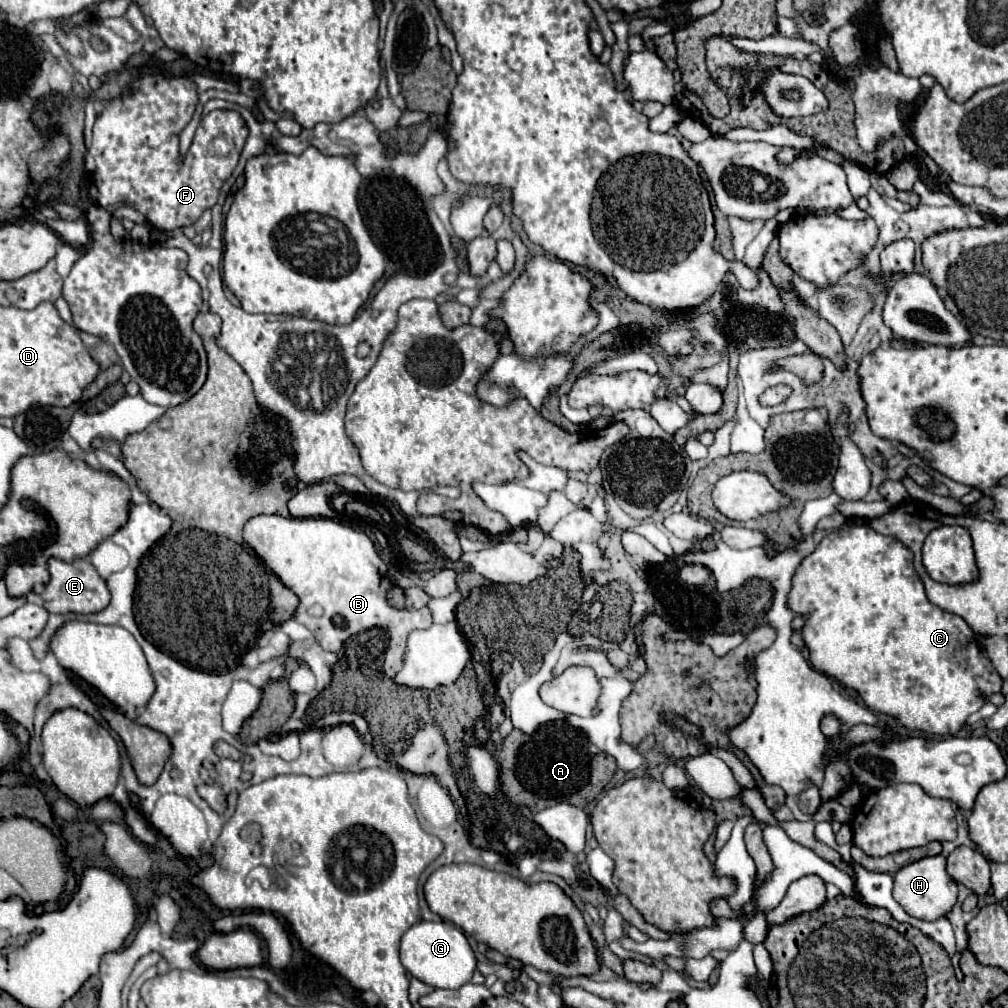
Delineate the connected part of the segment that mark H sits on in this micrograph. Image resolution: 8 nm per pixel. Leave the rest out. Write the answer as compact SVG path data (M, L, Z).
M942 855L914 861L902 867L894 875L894 899L904 907L906 913L910 913L912 917L924 919L924 921L936 921L948 915L952 907L956 905L956 895L958 895L958 887L954 879L946 873L946 857Z

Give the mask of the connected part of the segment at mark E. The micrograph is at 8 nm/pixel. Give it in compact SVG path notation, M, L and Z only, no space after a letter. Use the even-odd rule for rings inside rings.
M50 559L48 569L50 569L52 579L42 591L44 609L48 613L90 615L90 613L98 613L98 611L108 607L110 591L106 587L106 581L98 575L98 571L90 565L88 559L76 559L72 563L66 563L66 561L60 561L60 559Z

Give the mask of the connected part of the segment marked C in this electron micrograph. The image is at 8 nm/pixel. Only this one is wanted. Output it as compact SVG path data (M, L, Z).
M850 525L844 531L830 531L822 539L794 575L790 609L806 619L802 639L810 651L812 667L856 689L872 711L894 717L906 729L956 735L968 715L984 705L980 693L998 693L1002 687L1000 675L984 657L966 621L928 601L924 585L914 571L910 549L894 537L880 535L870 525Z

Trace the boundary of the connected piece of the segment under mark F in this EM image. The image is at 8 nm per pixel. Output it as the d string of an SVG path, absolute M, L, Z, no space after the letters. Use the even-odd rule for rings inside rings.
M148 69L142 71L140 77L130 83L130 93L112 99L96 117L92 129L92 147L86 155L86 171L90 175L88 191L92 199L100 207L126 203L132 209L140 211L146 221L160 231L188 227L196 223L206 209L214 207L220 195L220 187L238 165L240 151L248 137L248 129L238 111L212 111L206 115L206 119L202 119L192 139L192 147L182 157L178 149L178 135L190 123L196 103L198 91L196 83L190 77L160 75L158 79L154 79L152 75L148 77Z

